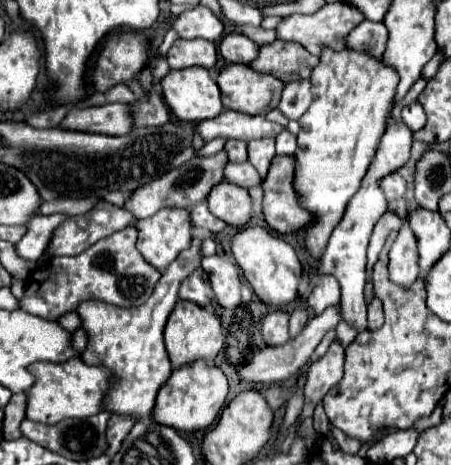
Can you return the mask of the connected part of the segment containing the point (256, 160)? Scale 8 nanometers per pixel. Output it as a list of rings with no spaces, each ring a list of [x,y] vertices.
[[[259,138],[259,140],[251,140],[247,146],[249,146],[249,162],[265,178],[269,164],[275,156],[275,140],[273,138]]]

